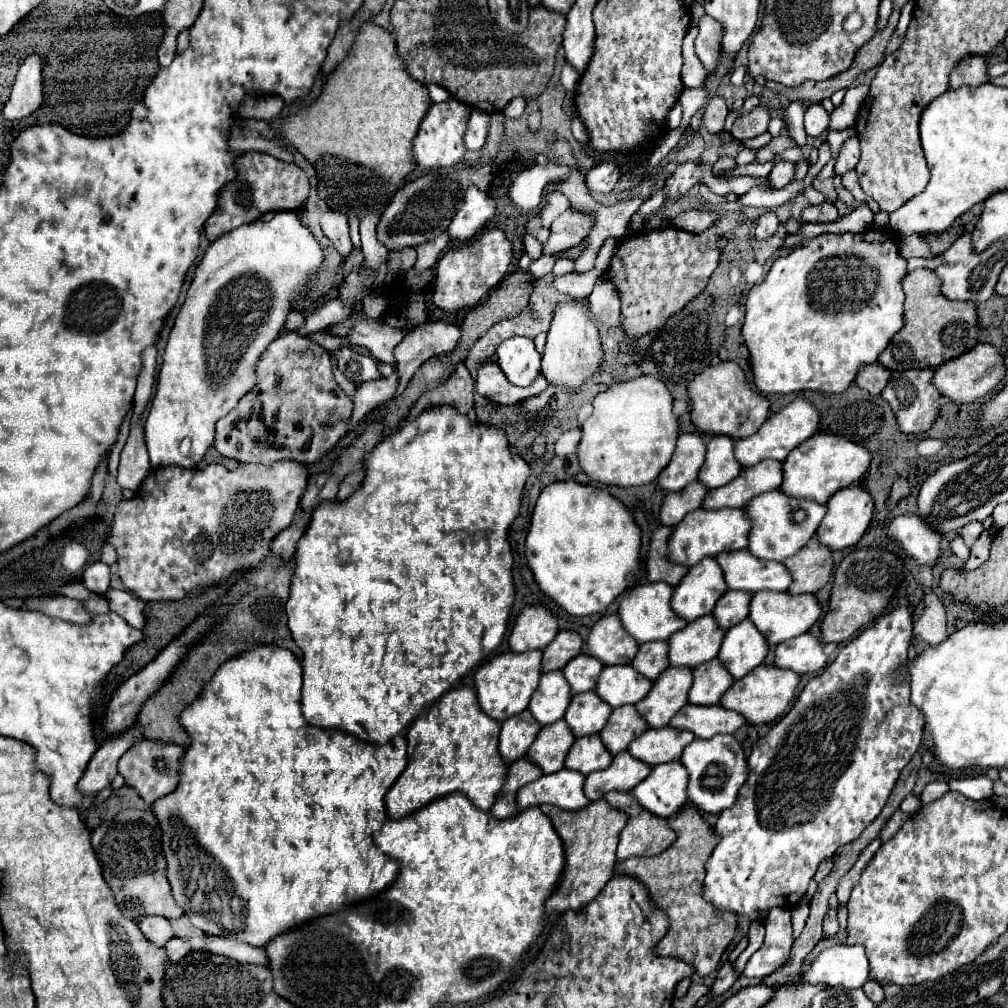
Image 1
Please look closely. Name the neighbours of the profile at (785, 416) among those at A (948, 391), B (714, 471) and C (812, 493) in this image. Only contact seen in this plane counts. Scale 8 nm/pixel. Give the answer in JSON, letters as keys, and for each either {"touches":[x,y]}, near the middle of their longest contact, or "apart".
{"A":"apart","B":{"touches":[735,457]},"C":{"touches":[798,445]}}

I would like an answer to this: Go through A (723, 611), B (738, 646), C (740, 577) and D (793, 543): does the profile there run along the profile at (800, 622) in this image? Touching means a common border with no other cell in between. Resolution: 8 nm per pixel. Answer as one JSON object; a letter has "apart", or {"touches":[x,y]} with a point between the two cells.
{"A":{"touches":[748,605]},"B":{"touches":[758,631]},"C":{"touches":[770,590]},"D":"apart"}

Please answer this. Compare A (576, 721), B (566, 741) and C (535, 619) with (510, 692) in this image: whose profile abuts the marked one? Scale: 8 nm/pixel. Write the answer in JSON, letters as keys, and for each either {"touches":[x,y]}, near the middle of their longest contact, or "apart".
{"A":"apart","B":"apart","C":{"touches":[526,651]}}

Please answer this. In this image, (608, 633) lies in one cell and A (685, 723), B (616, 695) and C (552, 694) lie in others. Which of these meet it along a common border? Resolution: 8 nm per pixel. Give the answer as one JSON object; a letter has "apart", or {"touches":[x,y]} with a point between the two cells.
{"A":"apart","B":{"touches":[617,664]},"C":"apart"}

